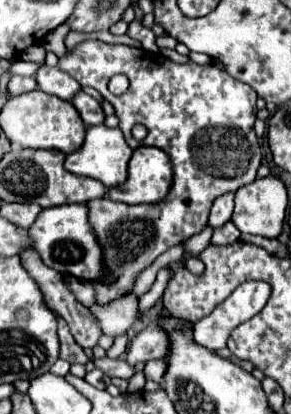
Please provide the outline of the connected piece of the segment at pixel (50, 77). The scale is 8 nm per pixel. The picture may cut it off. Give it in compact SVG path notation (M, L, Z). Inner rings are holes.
M47 64L39 66L37 74L35 74L37 86L53 96L59 96L63 100L71 100L77 92L79 92L79 82L71 76L67 76L67 72L63 72L61 68L51 68Z

